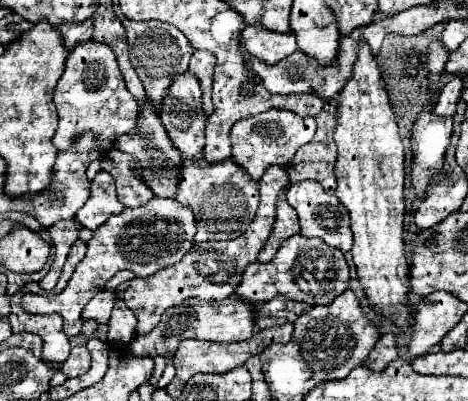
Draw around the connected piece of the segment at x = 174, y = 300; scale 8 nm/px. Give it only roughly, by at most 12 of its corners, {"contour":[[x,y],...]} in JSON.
{"contour":[[284,167],[258,181],[262,201],[238,239],[194,247],[176,265],[118,285],[116,297],[152,331],[188,297],[236,293],[272,233]]}

